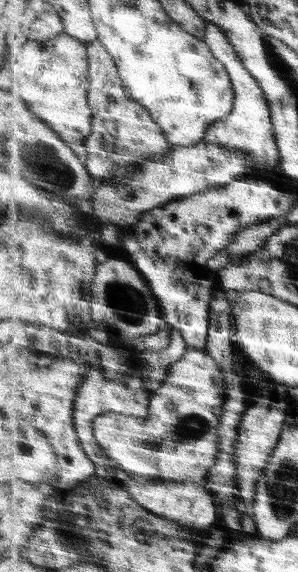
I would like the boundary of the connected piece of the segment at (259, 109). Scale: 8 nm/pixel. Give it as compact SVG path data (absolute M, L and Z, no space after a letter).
M207 23L207 34L205 37L212 54L229 72L235 90L234 110L224 120L215 121L207 132L204 140L210 144L221 144L230 150L241 150L249 158L255 160L268 174L280 174L281 152L277 145L277 138L274 134L273 118L270 115L269 102L266 100L266 93L262 90L261 84L246 70L242 64L238 52L234 50L232 42L226 36L226 31L214 23Z

